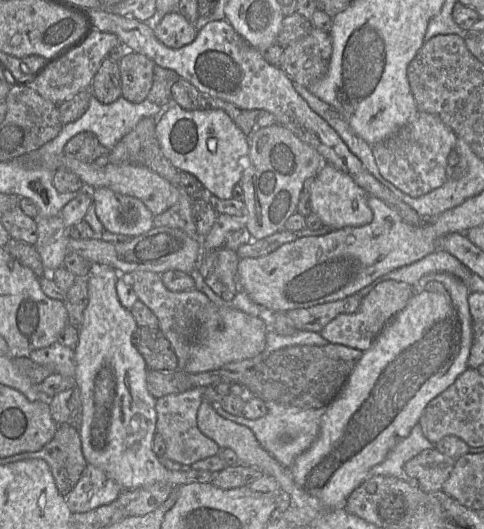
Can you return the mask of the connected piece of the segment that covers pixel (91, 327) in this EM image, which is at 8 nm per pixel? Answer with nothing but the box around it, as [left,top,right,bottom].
[73,263,216,491]

